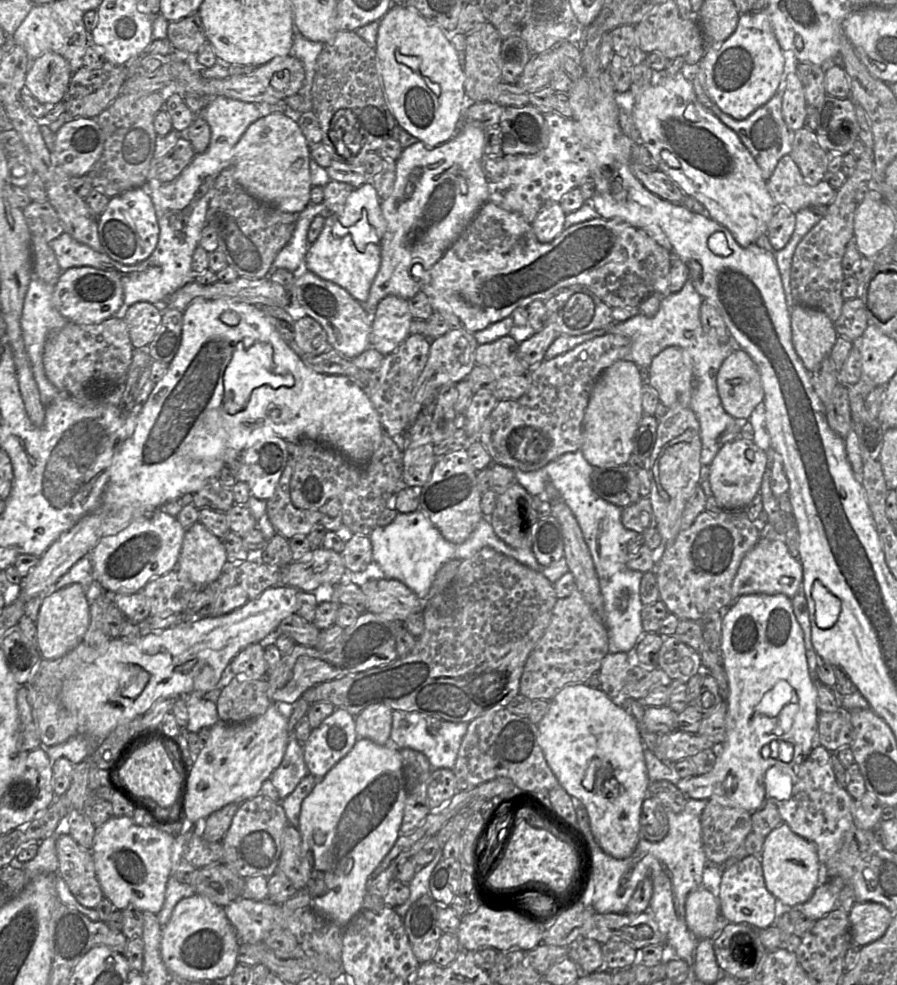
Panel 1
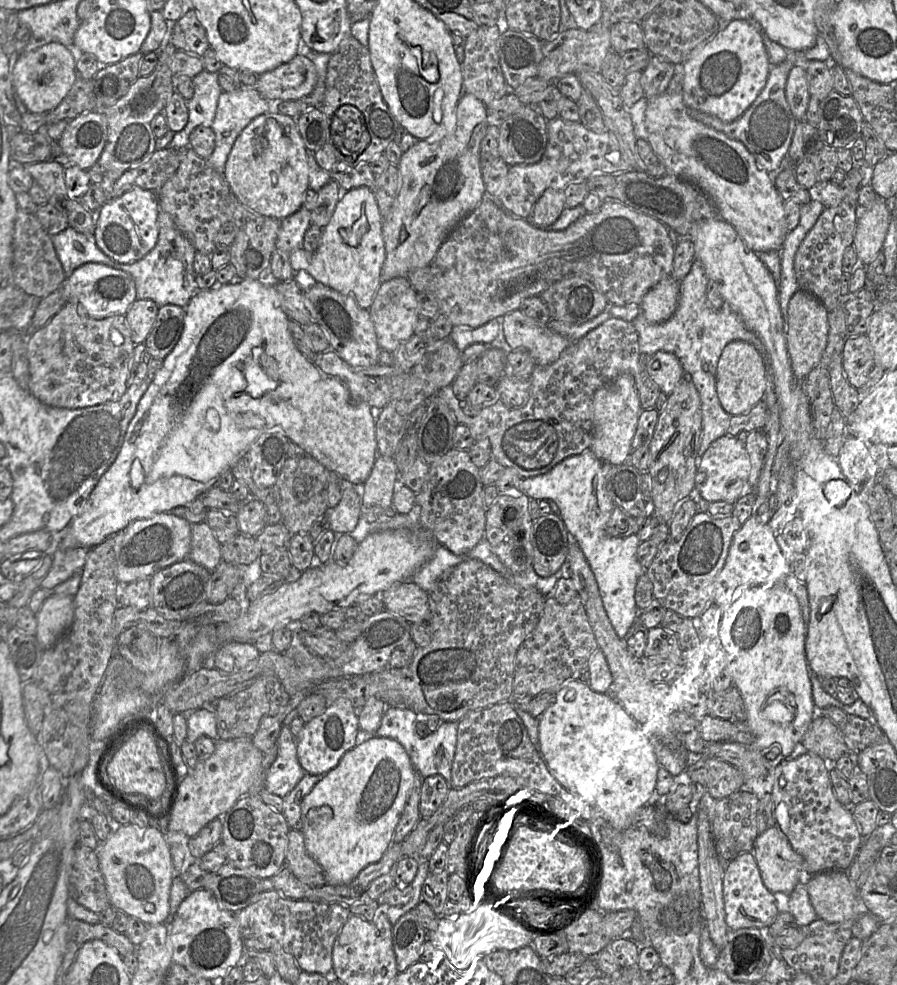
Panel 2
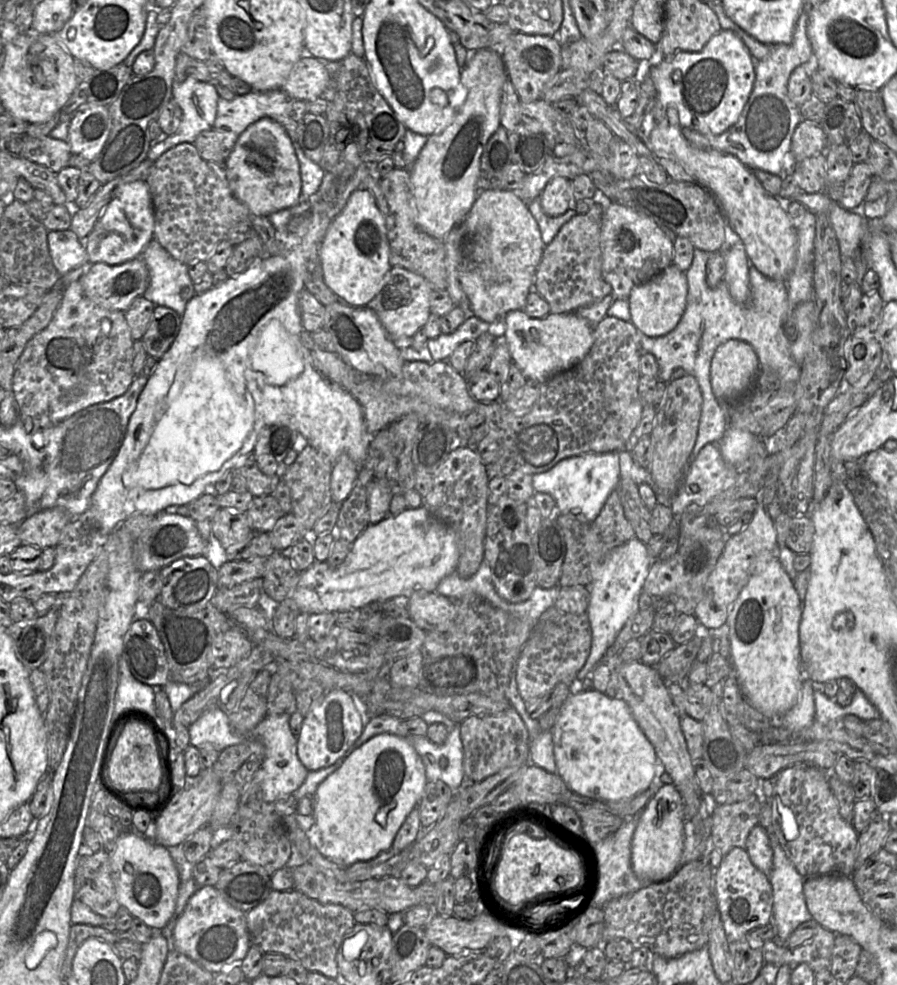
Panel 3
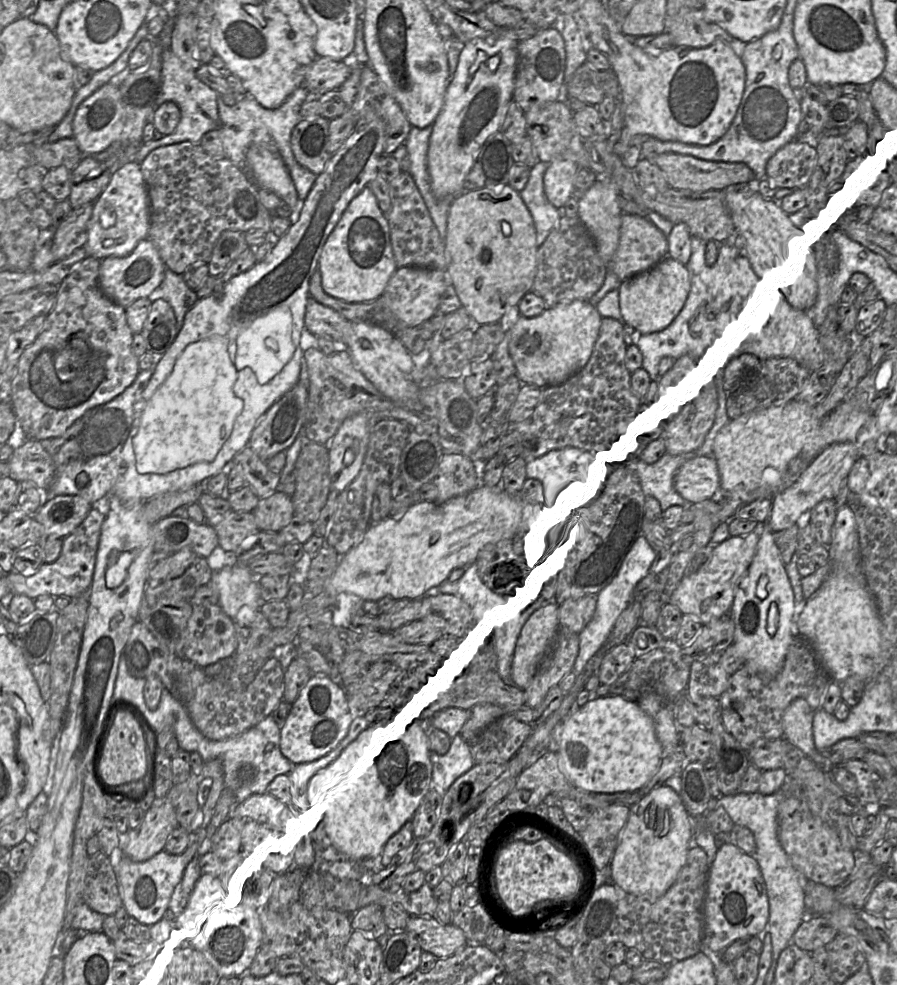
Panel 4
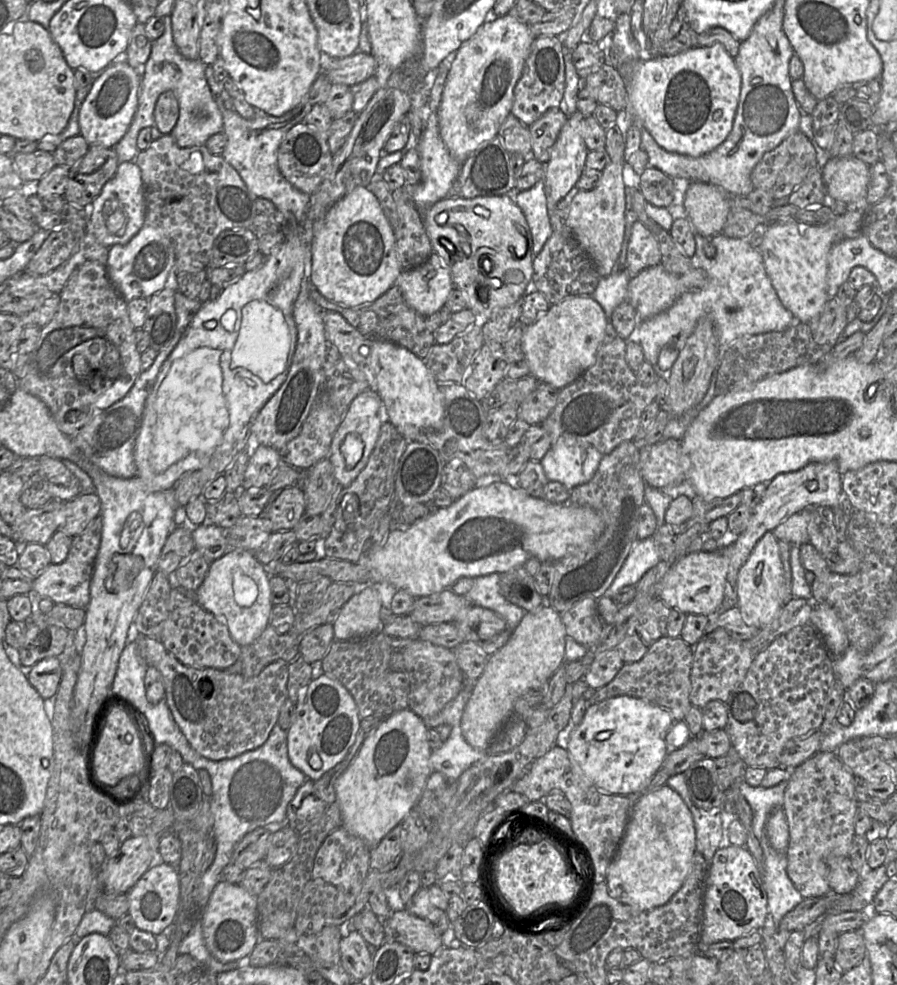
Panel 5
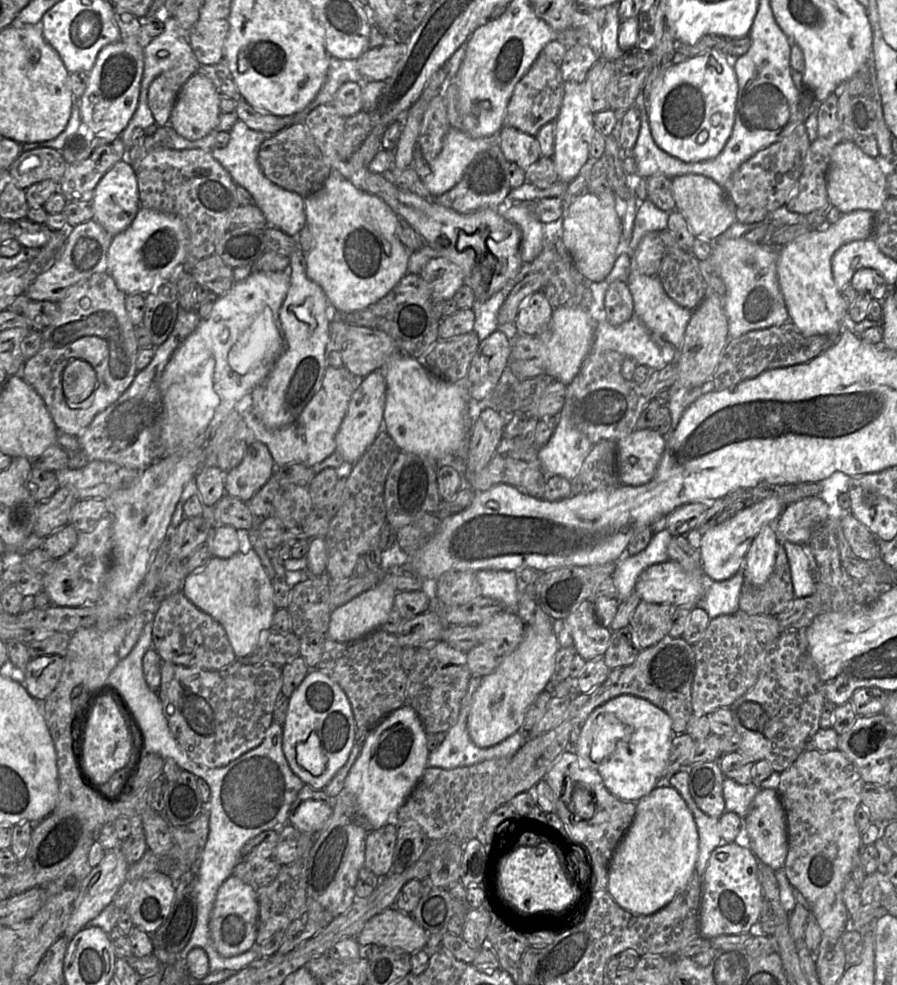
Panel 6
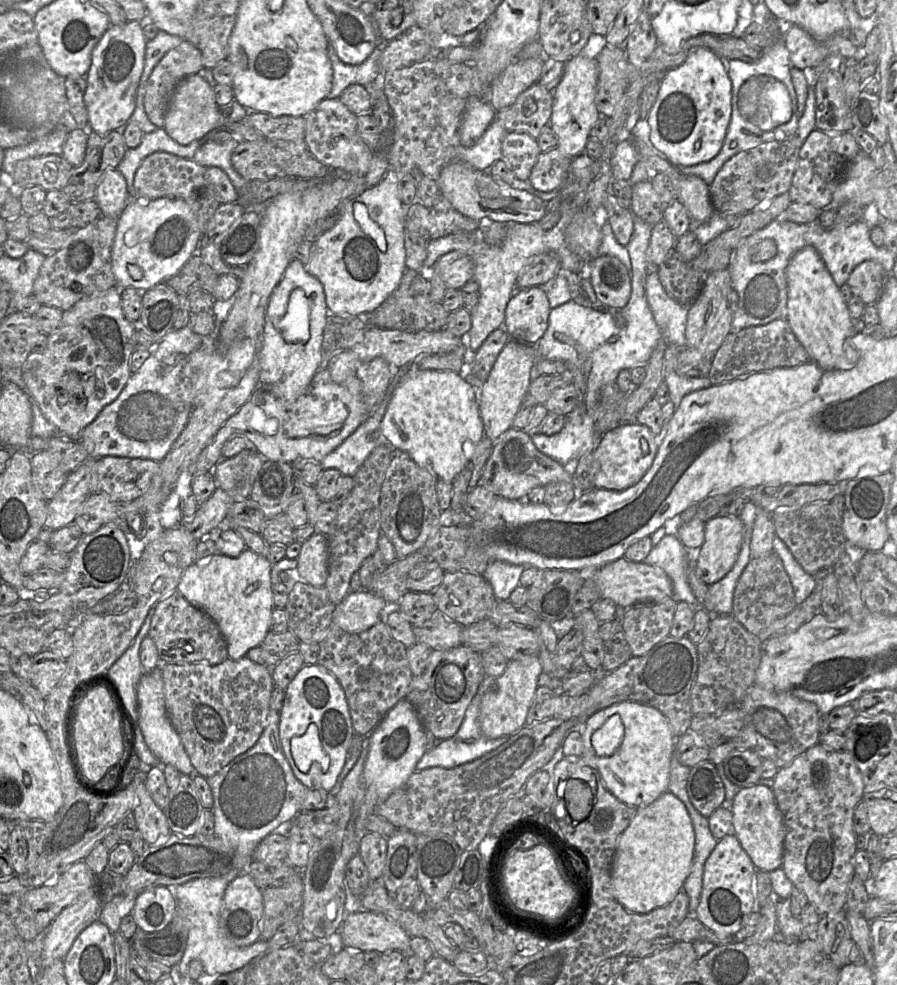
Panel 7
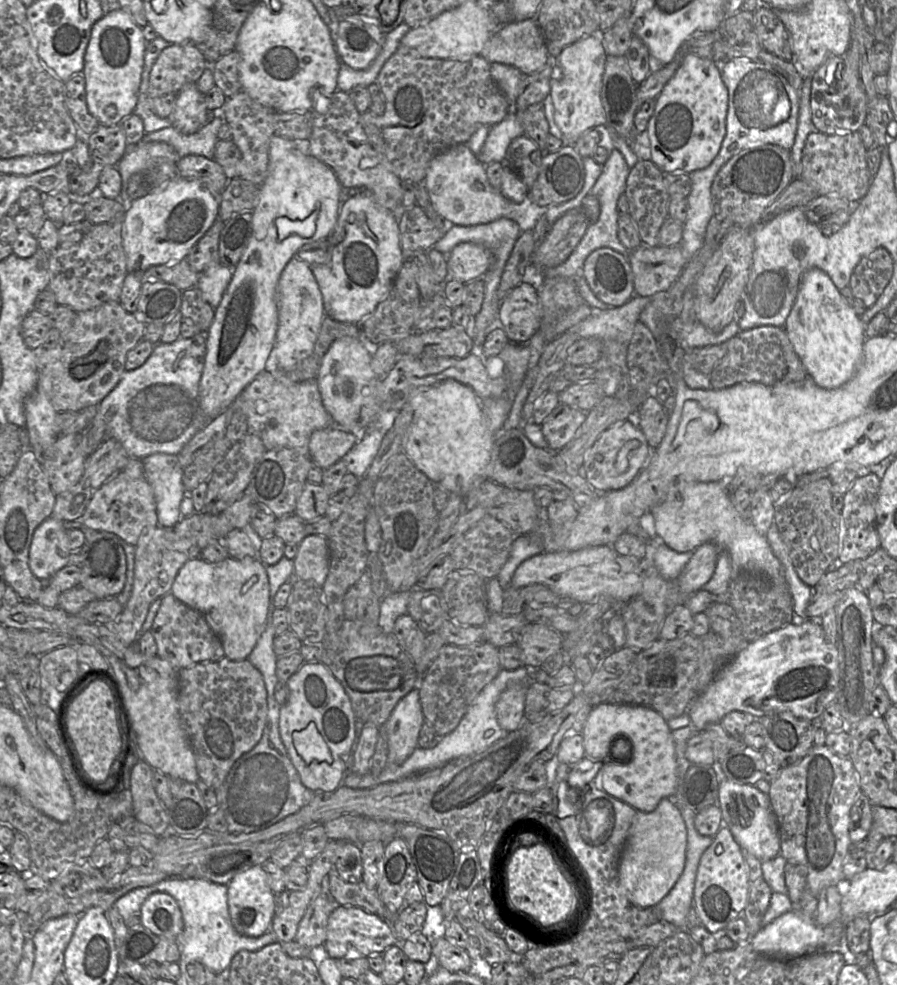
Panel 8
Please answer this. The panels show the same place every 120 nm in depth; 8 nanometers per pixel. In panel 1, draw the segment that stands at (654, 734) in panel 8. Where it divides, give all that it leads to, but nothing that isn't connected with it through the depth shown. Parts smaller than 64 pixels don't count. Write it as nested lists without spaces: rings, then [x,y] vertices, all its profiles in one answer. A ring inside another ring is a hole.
[[[575,683],[565,686],[551,700],[549,708],[542,720],[537,724],[538,743],[542,749],[544,758],[559,782],[559,785],[573,798],[582,803],[586,808],[592,833],[601,846],[614,858],[625,859],[632,855],[640,840],[640,816],[642,804],[648,796],[650,781],[644,759],[645,746],[635,719],[624,709],[617,700],[608,697],[600,688],[593,688],[587,683]]]

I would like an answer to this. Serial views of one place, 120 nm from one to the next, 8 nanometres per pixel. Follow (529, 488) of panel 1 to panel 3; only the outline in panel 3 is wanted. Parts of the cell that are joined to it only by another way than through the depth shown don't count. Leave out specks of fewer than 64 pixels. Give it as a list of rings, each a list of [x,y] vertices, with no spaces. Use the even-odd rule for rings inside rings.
[[[618,452],[585,453],[559,461],[546,472],[532,476],[535,492],[550,494],[557,505],[557,513],[572,513],[582,521],[593,521],[601,512],[608,496],[620,478]],[[633,537],[625,544],[614,548],[591,571],[591,582],[588,585],[590,600],[587,614],[592,630],[592,644],[589,656],[578,672],[576,682],[589,678],[593,669],[604,660],[608,649],[615,642],[627,620],[637,613],[640,594],[653,563],[648,546],[638,537]]]

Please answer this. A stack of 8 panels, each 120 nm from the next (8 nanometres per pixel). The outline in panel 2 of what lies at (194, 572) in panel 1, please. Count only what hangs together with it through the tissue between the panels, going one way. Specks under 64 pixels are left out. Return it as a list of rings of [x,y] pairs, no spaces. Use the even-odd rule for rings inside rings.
[[[205,522],[192,525],[191,550],[188,559],[210,572],[222,562],[221,545]]]

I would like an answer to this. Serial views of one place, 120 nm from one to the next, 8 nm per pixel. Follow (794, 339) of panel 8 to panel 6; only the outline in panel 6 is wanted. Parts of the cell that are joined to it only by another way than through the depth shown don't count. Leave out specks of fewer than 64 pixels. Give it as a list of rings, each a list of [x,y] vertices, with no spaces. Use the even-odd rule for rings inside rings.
[[[855,210],[842,214],[839,220],[820,229],[813,229],[783,246],[777,261],[777,277],[790,322],[805,336],[839,335],[847,314],[831,270],[833,254],[847,243],[872,237],[874,213]]]

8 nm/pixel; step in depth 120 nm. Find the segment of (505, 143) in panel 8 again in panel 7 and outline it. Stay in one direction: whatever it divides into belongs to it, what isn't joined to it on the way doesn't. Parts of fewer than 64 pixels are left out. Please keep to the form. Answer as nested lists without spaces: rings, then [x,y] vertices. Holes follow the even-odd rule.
[[[495,118],[475,145],[457,147],[455,160],[467,162],[477,170],[489,170],[502,158],[502,142],[507,133],[502,121]]]

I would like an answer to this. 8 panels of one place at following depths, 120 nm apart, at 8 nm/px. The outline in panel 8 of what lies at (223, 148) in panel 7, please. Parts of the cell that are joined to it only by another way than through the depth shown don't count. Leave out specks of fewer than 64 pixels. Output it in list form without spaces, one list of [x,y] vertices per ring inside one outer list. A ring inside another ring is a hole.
[[[221,110],[211,112],[214,116],[199,131],[184,134],[174,127],[163,128],[151,133],[145,133],[142,142],[165,142],[171,145],[180,157],[186,155],[201,155],[213,159],[218,130],[223,123]]]

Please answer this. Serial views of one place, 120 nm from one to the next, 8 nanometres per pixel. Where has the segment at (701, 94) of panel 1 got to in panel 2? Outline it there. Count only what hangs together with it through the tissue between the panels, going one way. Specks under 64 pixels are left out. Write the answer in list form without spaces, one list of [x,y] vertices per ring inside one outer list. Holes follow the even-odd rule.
[[[818,34],[816,43],[812,47],[803,51],[788,51],[786,60],[771,66],[765,88],[740,118],[733,122],[723,122],[715,116],[695,109],[688,109],[689,116],[706,126],[724,133],[727,137],[743,143],[754,156],[756,163],[771,175],[771,181],[773,182],[776,172],[783,166],[783,161],[788,154],[795,128],[798,124],[798,121],[791,113],[785,95],[789,72],[796,65],[803,65],[810,60],[827,62],[830,57],[831,55],[824,39]]]

